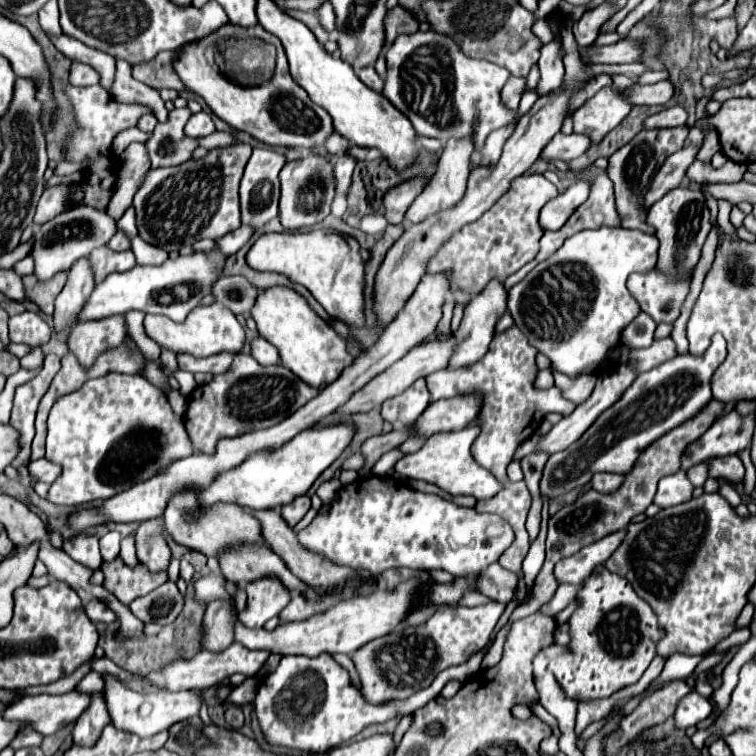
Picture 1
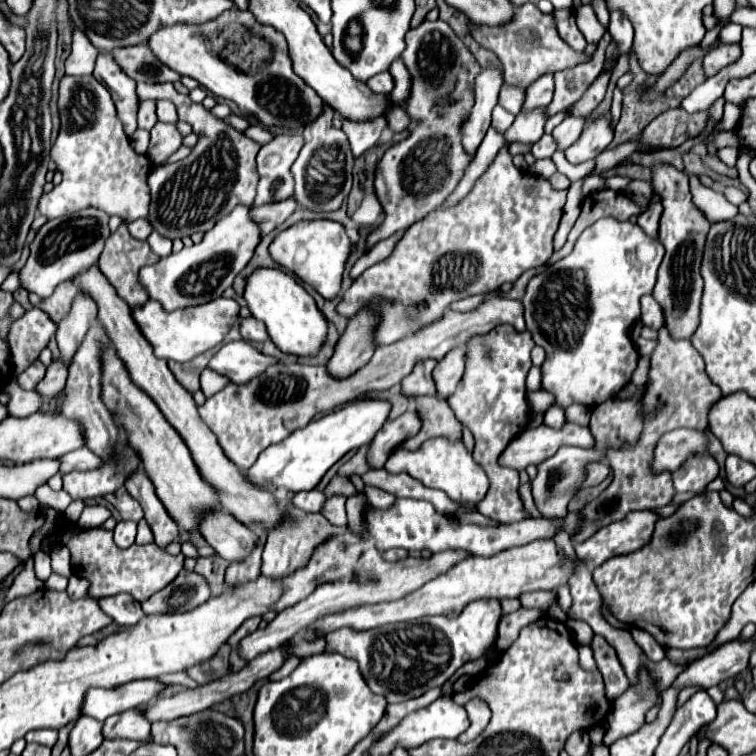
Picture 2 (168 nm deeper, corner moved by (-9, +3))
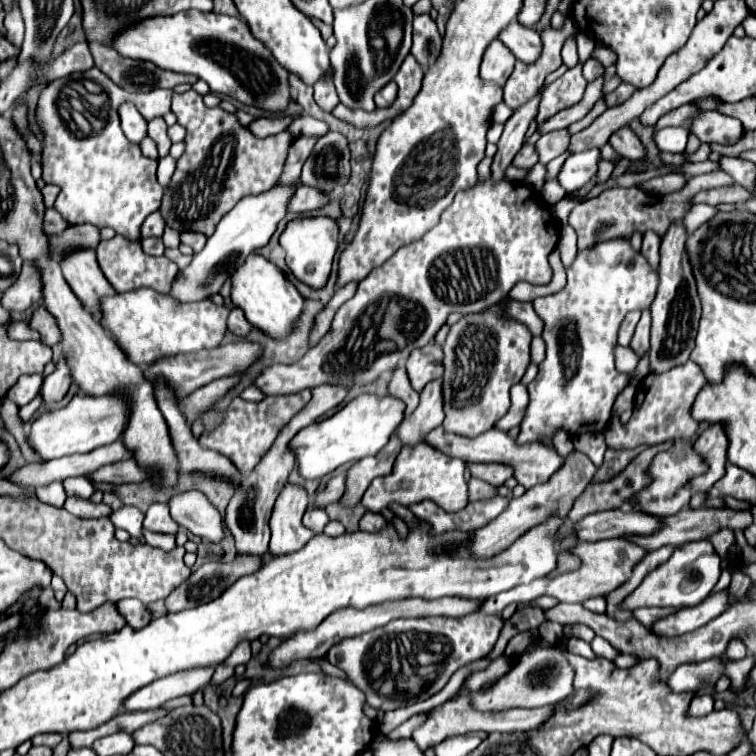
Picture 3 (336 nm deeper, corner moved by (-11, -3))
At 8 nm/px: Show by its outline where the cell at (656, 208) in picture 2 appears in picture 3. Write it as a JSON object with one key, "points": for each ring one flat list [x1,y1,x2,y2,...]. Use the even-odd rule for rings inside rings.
{"points":[[647,230,647,232,643,234,641,252,643,252,645,258,651,262,651,266,657,266,657,264,659,264,659,244,661,244,661,238,659,238,657,232]]}

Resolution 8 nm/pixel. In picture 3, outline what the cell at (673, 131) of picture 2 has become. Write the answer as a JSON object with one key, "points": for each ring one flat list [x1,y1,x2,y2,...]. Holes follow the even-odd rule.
{"points":[[697,112,691,120,691,134,701,142,715,144,735,144,743,136,743,126,737,118,725,116,721,112]]}

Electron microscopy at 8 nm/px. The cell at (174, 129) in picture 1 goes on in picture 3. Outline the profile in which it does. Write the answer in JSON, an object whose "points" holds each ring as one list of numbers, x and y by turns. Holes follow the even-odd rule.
{"points":[[155,118,149,122,149,136,153,138,153,142,159,148,159,158,165,158,169,154,171,148,171,140,167,136,167,124,163,118]]}

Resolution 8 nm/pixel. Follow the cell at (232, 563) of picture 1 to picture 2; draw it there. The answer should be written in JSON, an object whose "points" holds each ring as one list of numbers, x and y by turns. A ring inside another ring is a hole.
{"points":[[209,512,209,516,201,520,199,534,221,558,229,562,243,560,257,544,257,534,235,516,229,516,229,512]]}

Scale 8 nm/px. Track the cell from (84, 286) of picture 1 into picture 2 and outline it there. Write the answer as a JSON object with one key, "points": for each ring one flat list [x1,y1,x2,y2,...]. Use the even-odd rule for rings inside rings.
{"points":[[79,292,71,304,69,314,65,316,65,320,61,320,55,334,59,352,61,352,59,360,65,366,71,364,73,352,77,352,77,346,81,346,81,340,85,338,95,318,97,318,97,304,85,292]]}

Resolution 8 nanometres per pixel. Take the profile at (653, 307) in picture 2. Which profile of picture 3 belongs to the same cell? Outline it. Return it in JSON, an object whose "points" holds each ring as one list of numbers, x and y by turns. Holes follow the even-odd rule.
{"points":[[643,310,641,320,639,320,637,328,635,328,635,336,633,336,631,348,637,350,643,356,649,350,649,338,651,338,651,312]]}

